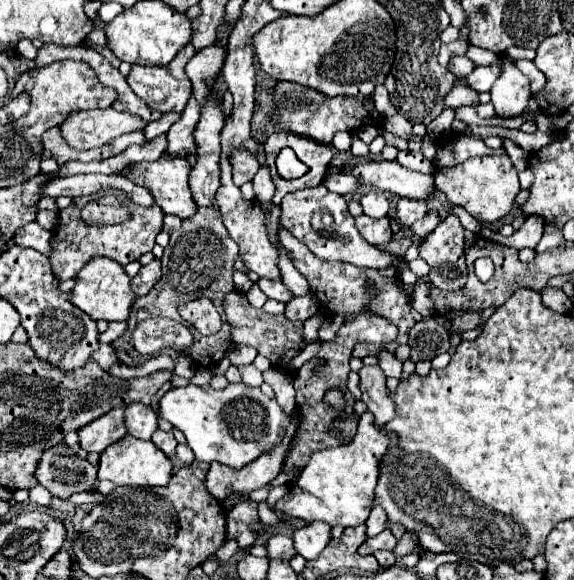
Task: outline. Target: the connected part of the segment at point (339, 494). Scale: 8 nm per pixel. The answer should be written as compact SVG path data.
M369 411L363 413L351 443L311 453L309 463L297 477L293 489L275 505L281 523L287 517L301 517L305 521L325 521L331 527L363 525L371 513L377 477L381 461L387 455L387 447L389 437L373 427L373 415Z

